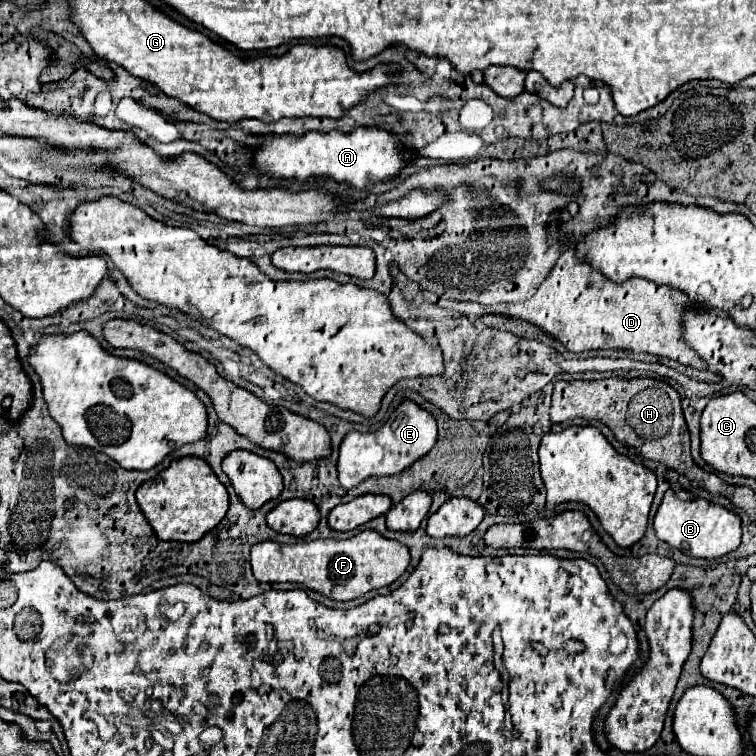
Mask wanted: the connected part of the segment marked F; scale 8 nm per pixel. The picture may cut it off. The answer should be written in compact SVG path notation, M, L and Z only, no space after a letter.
M363 530L349 540L311 540L297 544L259 542L251 548L251 568L259 582L297 582L333 600L353 600L393 584L409 566L409 548L387 540L375 530Z

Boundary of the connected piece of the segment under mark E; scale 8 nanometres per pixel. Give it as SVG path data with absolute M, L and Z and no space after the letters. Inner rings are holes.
M405 400L383 428L373 434L349 432L339 448L339 482L343 488L353 488L371 476L395 476L421 460L437 442L435 418L411 400Z

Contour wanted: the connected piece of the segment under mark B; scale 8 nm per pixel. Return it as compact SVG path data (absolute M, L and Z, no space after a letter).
M673 486L665 492L665 498L655 514L655 532L657 538L667 542L669 546L695 556L695 558L707 558L717 560L733 552L741 544L741 518L735 512L729 512L727 508L707 502L703 498L689 498L681 500L677 492L681 486Z

